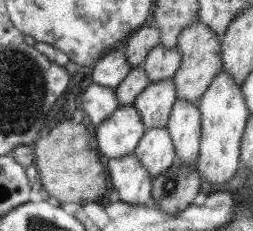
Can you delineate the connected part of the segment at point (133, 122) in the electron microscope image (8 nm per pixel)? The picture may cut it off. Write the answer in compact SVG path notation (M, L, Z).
M122 106L116 108L110 117L104 119L100 124L95 126L97 130L97 142L101 148L102 154L106 154L107 158L120 158L128 154L133 154L137 148L138 141L144 136L146 130L145 125L141 122L141 115L138 114L136 107Z

